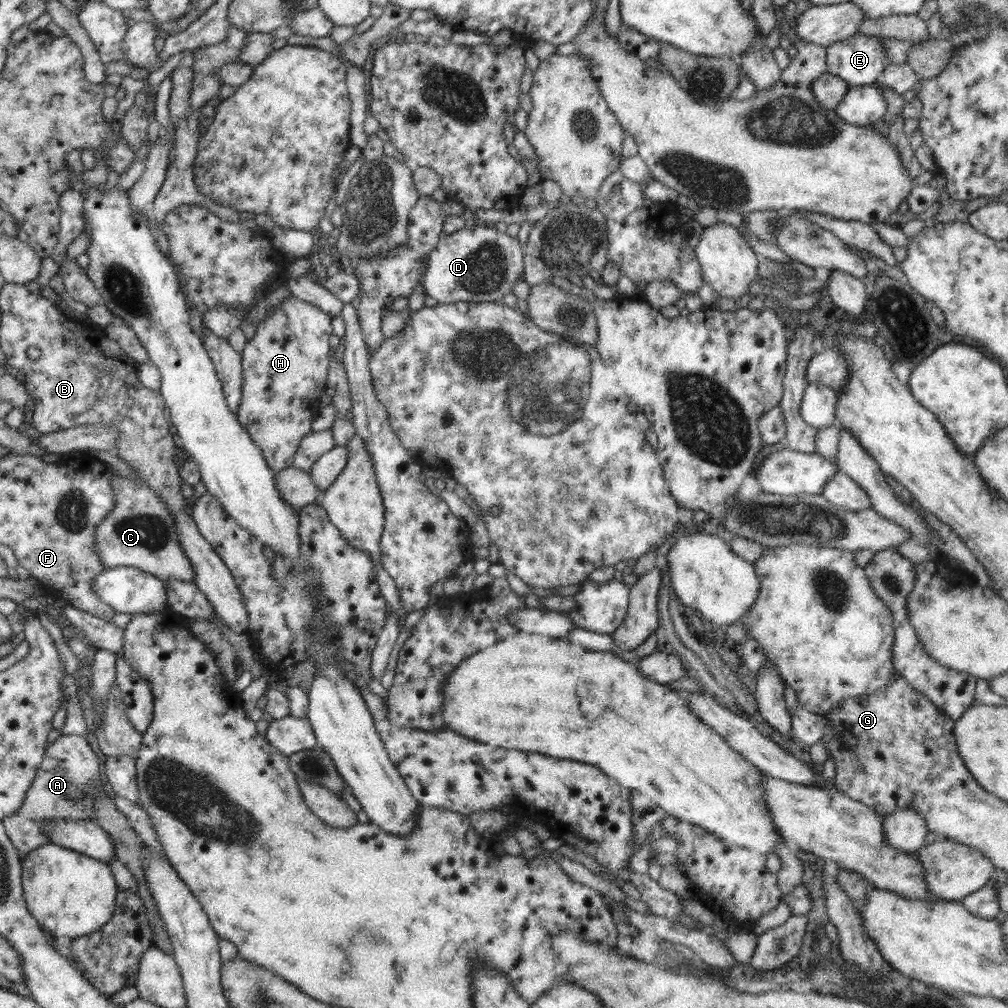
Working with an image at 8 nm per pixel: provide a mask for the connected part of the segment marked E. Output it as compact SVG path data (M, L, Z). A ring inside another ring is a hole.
M859 33L830 44L827 60L829 74L855 87L877 85L888 64L882 38Z

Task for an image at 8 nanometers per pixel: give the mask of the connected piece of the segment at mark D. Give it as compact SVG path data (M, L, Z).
M476 223L472 229L460 229L444 235L440 242L430 251L428 266L423 276L424 293L440 304L455 302L494 302L513 292L518 280L523 280L524 255L518 239L502 233L492 224Z

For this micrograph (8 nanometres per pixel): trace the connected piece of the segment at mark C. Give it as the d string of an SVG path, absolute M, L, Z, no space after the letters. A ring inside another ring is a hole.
M117 472L113 474L111 484L116 504L106 520L98 524L94 534L104 567L132 566L164 581L176 579L192 583L195 577L192 562L179 545L176 521L164 501L150 488Z

